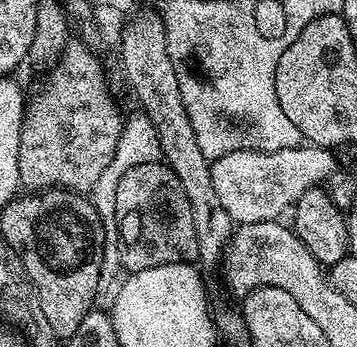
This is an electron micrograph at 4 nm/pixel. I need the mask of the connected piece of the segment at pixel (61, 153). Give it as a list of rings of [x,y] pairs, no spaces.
[[[73,41],[68,44],[59,61],[47,72],[48,79],[41,84],[40,91],[33,98],[31,95],[27,99],[24,108],[18,149],[21,187],[35,188],[40,192],[49,188],[63,188],[73,192],[91,191],[102,176],[103,169],[111,164],[125,119],[108,91],[103,64],[82,43]]]

